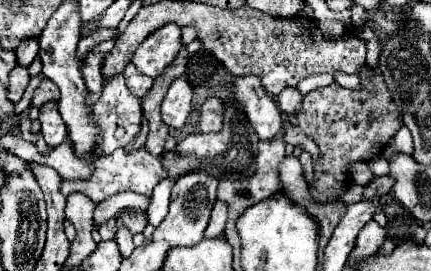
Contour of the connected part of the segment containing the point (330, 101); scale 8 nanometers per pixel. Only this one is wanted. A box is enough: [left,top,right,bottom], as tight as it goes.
[290,68,400,202]

